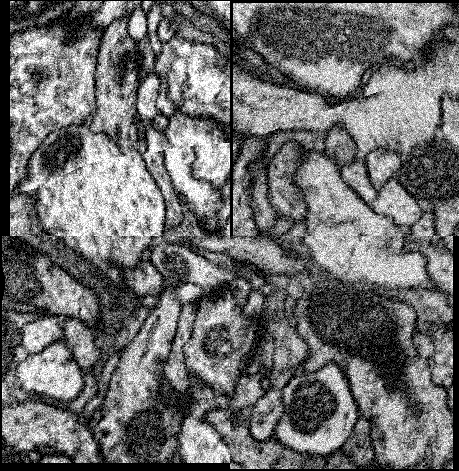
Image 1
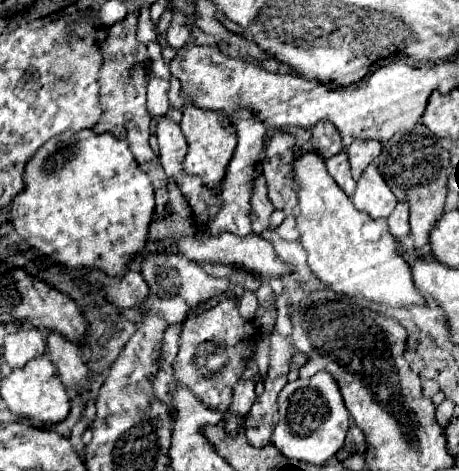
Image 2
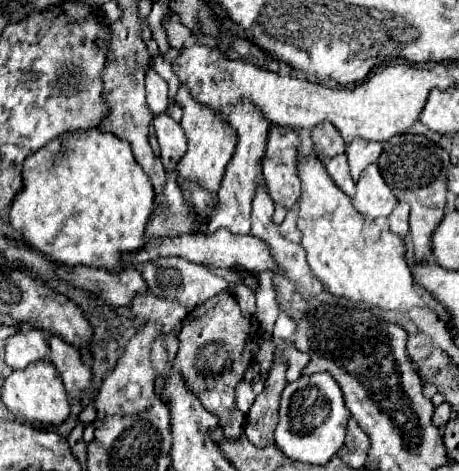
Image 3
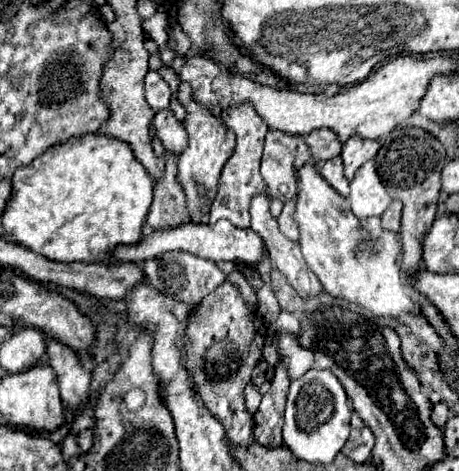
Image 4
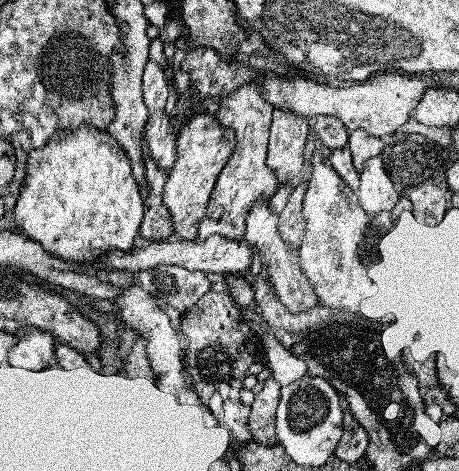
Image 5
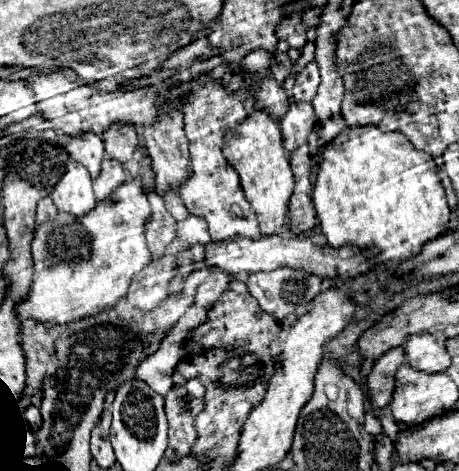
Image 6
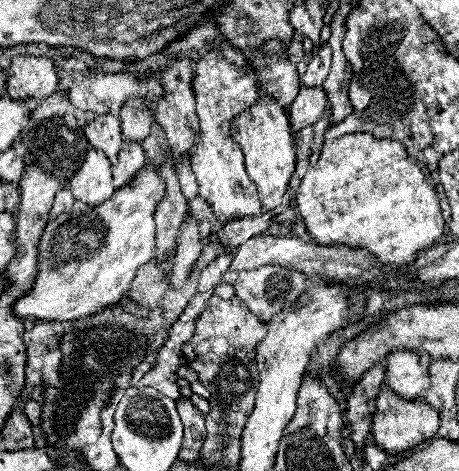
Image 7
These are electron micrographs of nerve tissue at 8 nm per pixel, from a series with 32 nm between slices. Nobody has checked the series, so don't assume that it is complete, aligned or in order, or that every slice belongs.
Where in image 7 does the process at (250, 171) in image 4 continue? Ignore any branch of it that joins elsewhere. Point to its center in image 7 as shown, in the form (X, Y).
(217, 163)

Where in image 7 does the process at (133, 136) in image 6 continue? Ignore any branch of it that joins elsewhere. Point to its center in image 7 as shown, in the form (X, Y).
(135, 120)

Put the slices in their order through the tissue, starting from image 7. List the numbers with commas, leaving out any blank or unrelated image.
7, 6, 5, 4, 3, 2, 1

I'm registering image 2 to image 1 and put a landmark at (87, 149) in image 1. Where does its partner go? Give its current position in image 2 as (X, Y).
(89, 153)

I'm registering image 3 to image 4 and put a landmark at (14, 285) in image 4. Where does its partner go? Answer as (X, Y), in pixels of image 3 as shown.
(20, 287)

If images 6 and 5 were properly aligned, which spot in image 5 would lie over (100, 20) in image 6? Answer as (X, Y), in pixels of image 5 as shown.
(346, 23)

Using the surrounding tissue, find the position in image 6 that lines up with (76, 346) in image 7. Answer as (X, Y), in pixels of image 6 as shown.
(74, 353)

